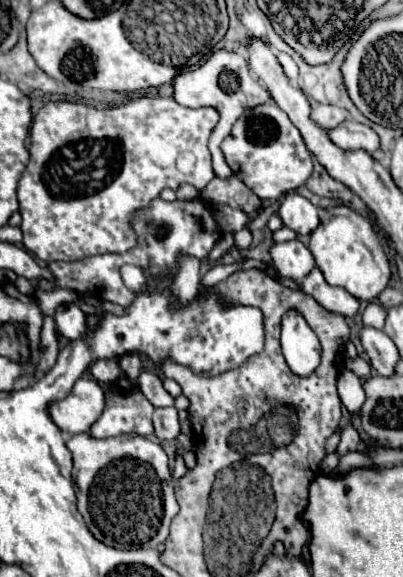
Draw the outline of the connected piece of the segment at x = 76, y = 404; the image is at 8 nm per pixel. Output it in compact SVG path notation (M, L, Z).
M77 379L69 397L51 405L51 417L63 433L87 433L105 409L105 391L93 379Z

